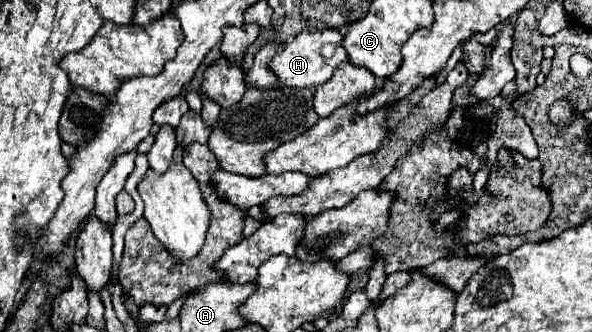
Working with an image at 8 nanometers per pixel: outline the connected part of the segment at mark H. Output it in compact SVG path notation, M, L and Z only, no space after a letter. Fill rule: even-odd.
M325 29L321 33L303 31L291 43L287 43L287 47L281 53L277 53L277 57L273 57L273 71L277 73L279 81L287 87L317 87L329 81L335 67L347 59L347 51L343 49L343 33L339 29ZM325 45L335 47L331 57L323 57L321 51Z

